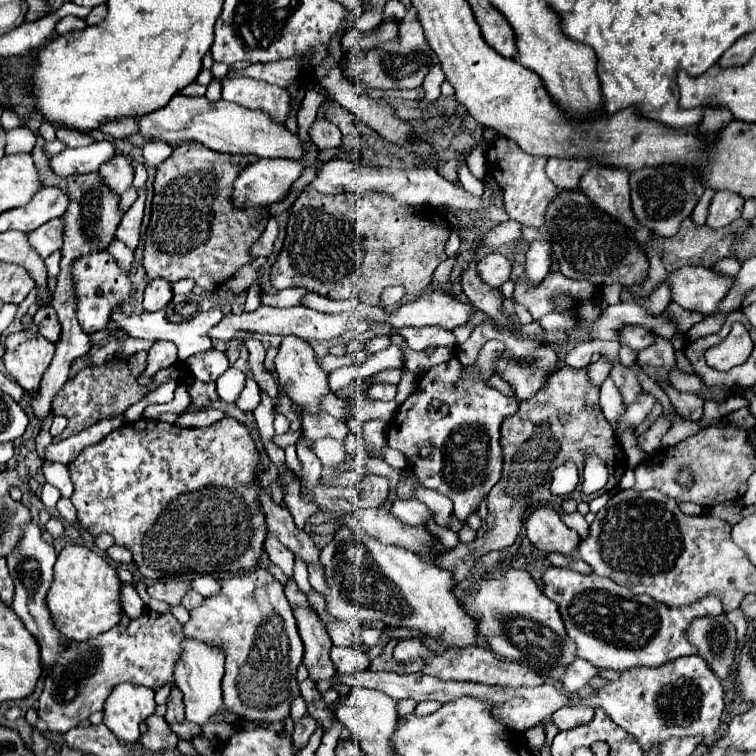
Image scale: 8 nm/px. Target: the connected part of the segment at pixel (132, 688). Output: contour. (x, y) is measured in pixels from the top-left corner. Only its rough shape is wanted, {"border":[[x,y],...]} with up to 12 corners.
{"border":[[123,682],[103,706],[103,724],[137,742],[155,712],[151,688]]}

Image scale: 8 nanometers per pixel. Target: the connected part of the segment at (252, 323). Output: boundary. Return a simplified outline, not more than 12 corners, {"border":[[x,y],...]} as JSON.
{"border":[[261,306],[251,314],[223,318],[211,340],[251,334],[295,334],[333,340],[353,314],[311,308]]}

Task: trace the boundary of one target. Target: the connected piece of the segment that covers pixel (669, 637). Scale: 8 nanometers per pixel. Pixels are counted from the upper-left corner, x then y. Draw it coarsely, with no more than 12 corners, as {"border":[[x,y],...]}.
{"border":[[549,568],[543,592],[597,668],[697,654],[685,630],[720,599],[669,608],[597,574]]}

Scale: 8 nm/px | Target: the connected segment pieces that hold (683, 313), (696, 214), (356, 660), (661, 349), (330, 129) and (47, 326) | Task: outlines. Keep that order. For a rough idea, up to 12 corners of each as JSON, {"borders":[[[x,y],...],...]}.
{"borders":[[[671,302],[671,318],[685,334],[693,324],[705,316],[699,312],[687,312],[679,304]],[[705,190],[691,212],[695,224],[705,224],[713,190]],[[333,646],[337,672],[369,668],[369,656],[359,648]],[[657,336],[655,346],[641,350],[639,366],[673,370],[673,344]],[[315,120],[309,138],[321,148],[339,148],[341,132],[329,120]],[[51,306],[33,316],[39,334],[59,342],[61,324]]]}

